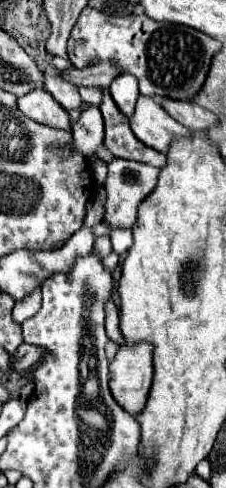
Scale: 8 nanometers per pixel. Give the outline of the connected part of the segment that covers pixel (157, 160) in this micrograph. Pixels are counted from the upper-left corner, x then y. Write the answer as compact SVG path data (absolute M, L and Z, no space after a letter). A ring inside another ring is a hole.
M103 90L101 114L105 120L105 146L113 156L145 162L155 168L165 166L165 160L167 160L165 154L145 146L143 142L139 142L135 138L135 134L131 132L129 120L119 112L119 108L115 106L115 102L107 90Z

